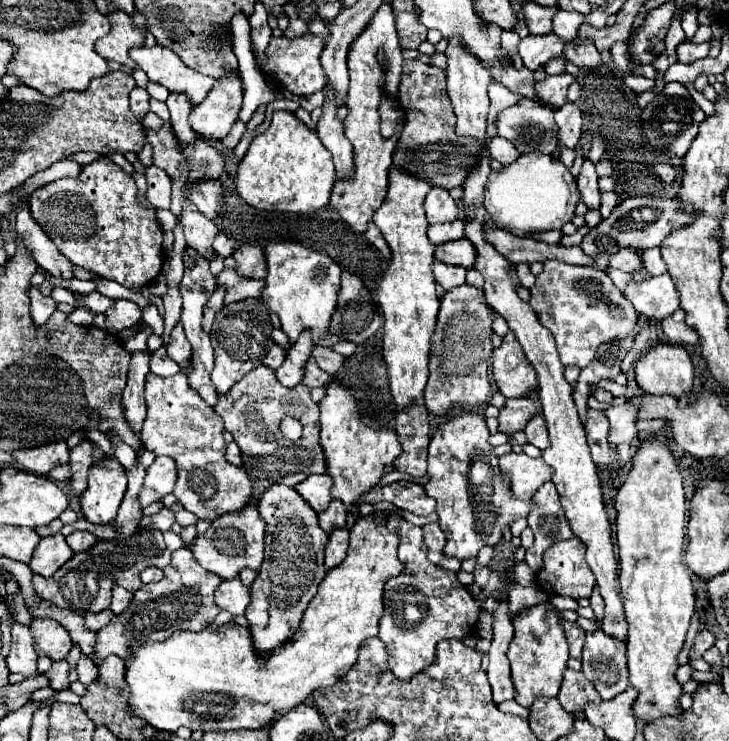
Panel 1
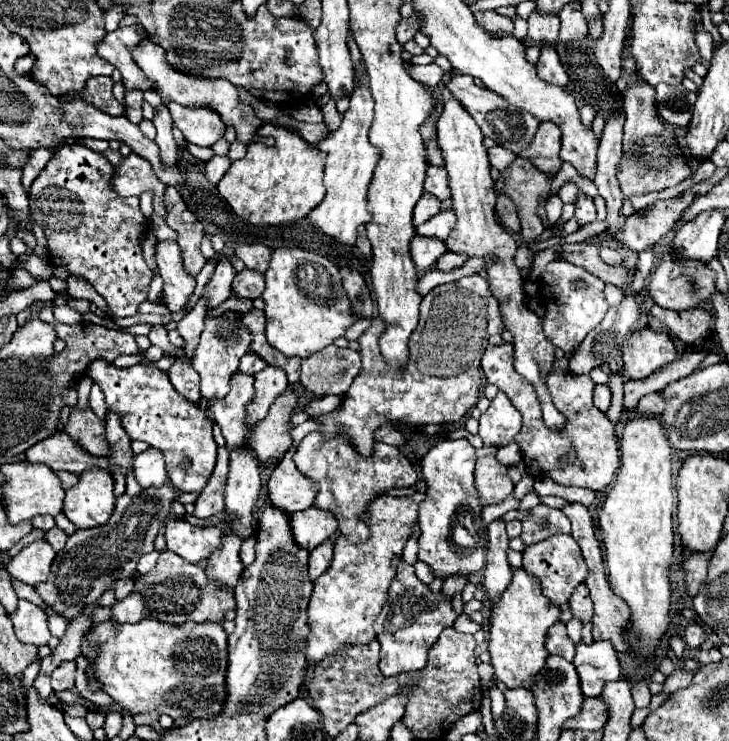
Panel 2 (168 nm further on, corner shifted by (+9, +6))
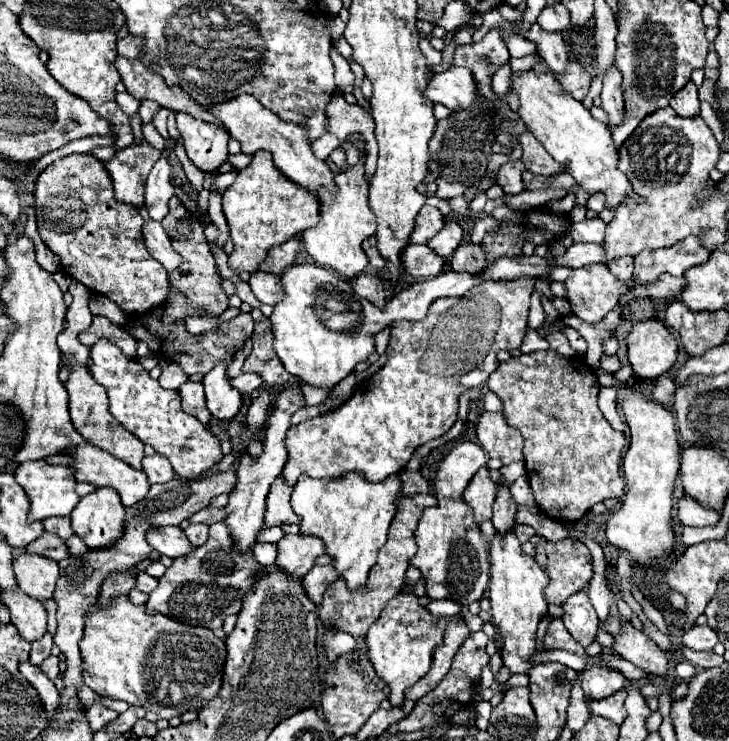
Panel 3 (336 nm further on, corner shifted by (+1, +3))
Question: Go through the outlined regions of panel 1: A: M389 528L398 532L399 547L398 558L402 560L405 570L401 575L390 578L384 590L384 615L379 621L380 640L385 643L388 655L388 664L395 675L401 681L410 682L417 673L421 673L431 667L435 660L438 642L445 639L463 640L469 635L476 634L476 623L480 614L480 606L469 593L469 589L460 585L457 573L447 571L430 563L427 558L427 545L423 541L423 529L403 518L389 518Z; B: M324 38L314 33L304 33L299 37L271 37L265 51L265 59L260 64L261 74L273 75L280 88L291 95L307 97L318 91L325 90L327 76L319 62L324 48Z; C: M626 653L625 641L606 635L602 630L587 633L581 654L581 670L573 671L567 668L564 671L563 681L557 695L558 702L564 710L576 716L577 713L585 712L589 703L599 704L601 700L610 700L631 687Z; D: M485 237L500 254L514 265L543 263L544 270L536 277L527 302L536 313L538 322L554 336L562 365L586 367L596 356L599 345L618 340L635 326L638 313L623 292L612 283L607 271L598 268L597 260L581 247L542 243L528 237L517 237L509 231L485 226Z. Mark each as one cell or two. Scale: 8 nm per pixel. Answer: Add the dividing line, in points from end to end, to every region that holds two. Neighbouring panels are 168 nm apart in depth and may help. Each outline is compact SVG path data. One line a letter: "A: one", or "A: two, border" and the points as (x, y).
A: one
B: one
C: two, border (581, 669), (592, 684), (601, 699)
D: two, border (543, 263), (554, 258), (569, 264), (599, 269)

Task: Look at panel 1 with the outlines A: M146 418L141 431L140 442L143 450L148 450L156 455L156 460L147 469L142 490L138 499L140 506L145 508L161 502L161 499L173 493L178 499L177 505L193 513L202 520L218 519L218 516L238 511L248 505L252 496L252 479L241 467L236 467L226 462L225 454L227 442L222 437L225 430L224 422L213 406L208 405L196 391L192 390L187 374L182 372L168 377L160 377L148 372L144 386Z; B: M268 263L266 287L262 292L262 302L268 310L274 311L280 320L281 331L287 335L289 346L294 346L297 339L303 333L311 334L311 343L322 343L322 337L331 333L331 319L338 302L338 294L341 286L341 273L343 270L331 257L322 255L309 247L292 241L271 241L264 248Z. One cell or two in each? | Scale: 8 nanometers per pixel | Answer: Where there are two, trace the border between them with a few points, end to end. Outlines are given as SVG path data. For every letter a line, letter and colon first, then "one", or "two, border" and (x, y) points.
A: two, border (157, 456), (169, 456), (175, 462), (176, 479), (173, 492)
B: one

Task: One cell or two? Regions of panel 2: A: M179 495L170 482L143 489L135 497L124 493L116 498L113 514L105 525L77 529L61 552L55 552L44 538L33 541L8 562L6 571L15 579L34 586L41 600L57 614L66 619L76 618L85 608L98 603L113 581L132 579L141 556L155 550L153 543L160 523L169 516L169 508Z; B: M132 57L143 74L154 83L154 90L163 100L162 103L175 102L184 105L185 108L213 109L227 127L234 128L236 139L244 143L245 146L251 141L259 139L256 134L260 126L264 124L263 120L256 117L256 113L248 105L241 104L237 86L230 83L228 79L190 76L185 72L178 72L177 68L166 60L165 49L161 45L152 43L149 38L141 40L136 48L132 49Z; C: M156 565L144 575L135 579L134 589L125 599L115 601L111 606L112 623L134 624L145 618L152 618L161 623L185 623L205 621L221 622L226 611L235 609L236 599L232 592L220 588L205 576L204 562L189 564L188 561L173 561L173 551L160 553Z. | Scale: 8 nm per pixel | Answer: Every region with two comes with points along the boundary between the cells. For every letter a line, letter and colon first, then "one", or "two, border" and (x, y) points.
A: two, border (56, 552), (46, 579), (33, 585)
B: one
C: one

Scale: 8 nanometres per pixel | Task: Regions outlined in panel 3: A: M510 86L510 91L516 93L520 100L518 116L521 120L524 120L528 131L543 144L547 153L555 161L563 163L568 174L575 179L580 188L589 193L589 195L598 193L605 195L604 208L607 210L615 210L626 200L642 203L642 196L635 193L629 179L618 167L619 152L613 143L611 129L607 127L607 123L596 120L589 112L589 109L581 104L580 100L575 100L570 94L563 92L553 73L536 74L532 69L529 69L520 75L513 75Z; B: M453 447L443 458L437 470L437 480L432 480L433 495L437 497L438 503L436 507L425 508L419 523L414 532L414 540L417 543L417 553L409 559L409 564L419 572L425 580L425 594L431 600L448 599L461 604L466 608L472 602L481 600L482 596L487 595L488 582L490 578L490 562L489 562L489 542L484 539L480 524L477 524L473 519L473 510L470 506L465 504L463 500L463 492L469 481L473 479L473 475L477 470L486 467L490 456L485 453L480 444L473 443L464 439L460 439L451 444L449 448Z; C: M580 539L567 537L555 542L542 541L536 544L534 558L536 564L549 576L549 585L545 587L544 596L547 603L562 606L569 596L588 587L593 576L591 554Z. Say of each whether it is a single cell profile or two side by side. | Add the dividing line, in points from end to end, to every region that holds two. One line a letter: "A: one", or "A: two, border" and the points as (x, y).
A: one
B: one
C: one

